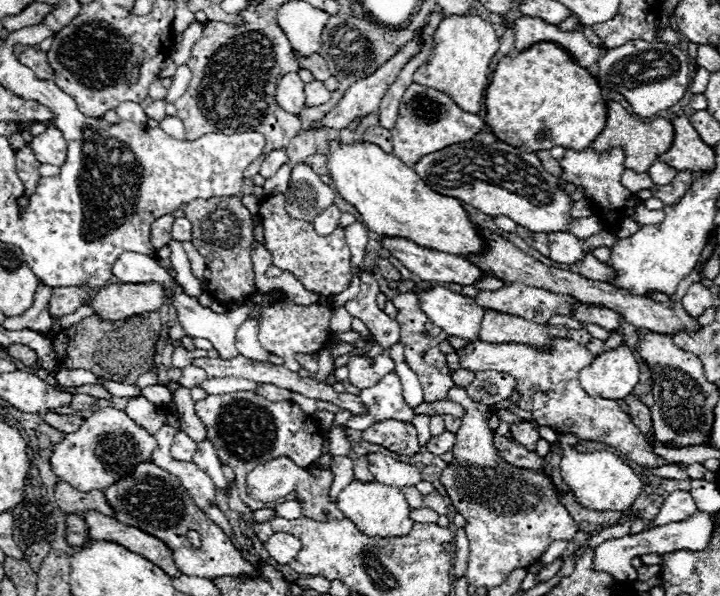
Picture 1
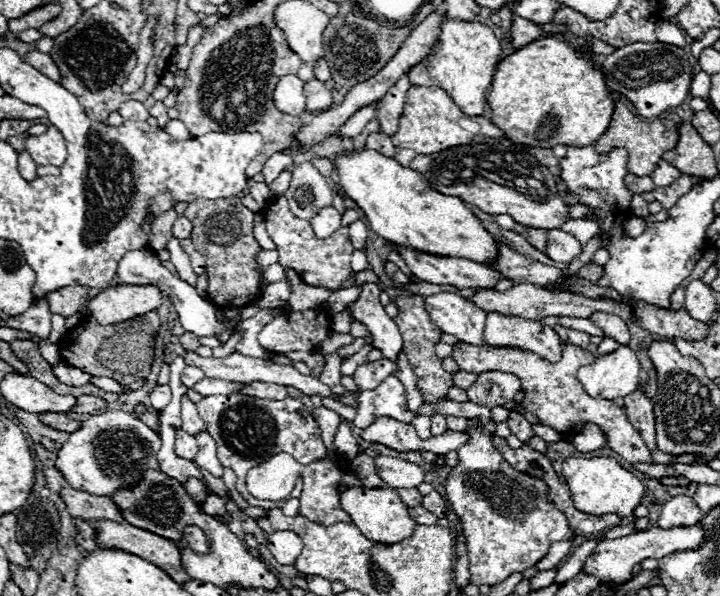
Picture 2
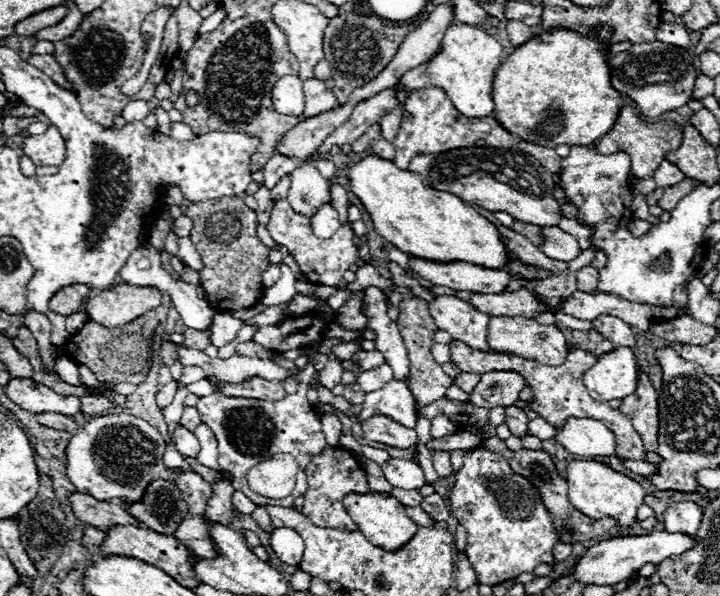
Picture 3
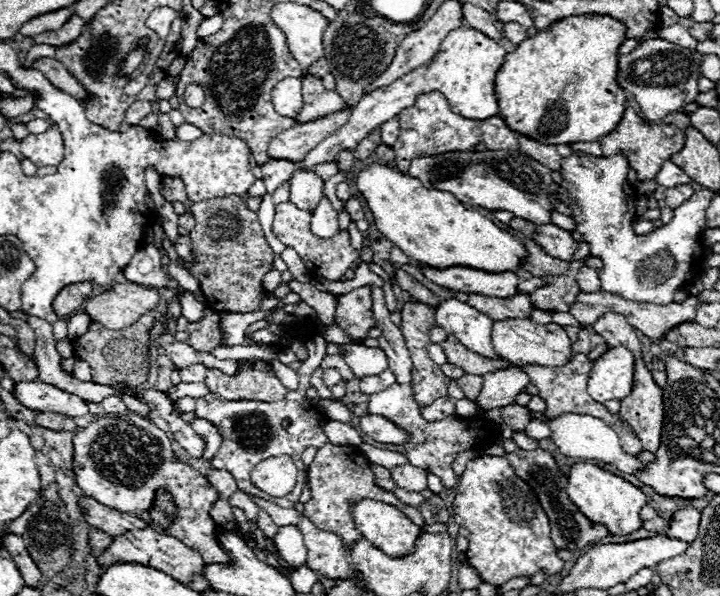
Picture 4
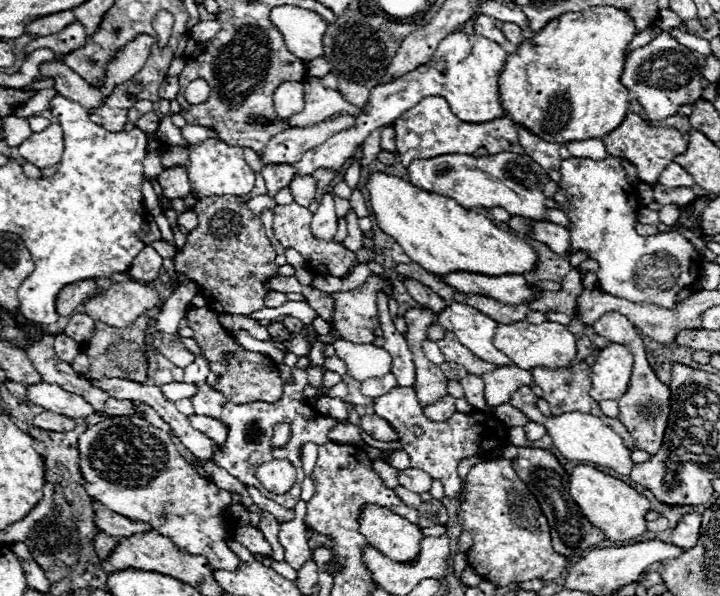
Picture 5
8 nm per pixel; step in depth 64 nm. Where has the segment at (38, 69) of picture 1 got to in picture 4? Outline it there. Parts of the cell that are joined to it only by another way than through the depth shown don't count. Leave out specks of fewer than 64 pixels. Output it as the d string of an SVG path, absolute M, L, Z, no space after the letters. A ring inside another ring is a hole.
M40 58L34 62L34 68L38 68L58 90L62 92L70 92L70 96L74 96L76 100L86 100L88 92L86 88L82 88L82 84L78 84L78 80L74 80L74 76L54 58Z

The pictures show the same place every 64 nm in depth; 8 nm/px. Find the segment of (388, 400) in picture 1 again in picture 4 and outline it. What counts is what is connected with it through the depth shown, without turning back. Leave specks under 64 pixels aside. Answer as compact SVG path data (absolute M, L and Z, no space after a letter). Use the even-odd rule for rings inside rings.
M392 384L390 388L370 396L368 414L384 416L390 422L394 422L398 428L410 434L410 440L404 444L409 463L436 474L448 490L456 488L456 484L458 484L458 476L454 474L452 469L454 458L460 452L472 450L478 444L490 444L492 440L496 440L498 430L500 430L500 426L494 426L486 418L462 418L462 416L456 416L456 414L448 416L444 420L428 422L428 420L422 418L420 407L414 399L412 388L406 386L406 384Z

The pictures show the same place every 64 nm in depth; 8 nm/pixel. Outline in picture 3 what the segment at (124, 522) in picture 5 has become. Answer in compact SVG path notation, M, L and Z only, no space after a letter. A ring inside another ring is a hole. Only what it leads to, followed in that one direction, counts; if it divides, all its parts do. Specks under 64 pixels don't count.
M82 492L72 494L70 502L72 502L72 510L74 510L76 518L80 518L82 522L86 522L94 528L100 528L104 532L106 532L106 528L110 528L110 524L134 524L138 528L144 526L144 524L138 524L138 520L134 520L120 506L94 500L92 496L82 494Z

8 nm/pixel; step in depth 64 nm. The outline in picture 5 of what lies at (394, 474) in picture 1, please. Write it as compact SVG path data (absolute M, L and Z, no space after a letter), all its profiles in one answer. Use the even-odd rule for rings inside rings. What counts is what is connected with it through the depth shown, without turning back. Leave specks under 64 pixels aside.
M418 468L400 470L398 472L398 480L400 480L400 486L404 486L410 492L416 492L416 494L430 492L430 488L432 488L432 478L426 472L418 470Z

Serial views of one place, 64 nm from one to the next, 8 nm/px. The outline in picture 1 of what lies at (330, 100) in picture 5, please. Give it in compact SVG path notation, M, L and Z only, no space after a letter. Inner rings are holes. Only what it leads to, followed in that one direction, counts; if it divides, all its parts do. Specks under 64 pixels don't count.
M318 80L308 82L306 88L304 88L304 92L306 92L306 106L308 106L308 108L312 108L312 106L322 106L322 104L326 104L326 102L330 100L330 92L328 92L328 90L324 88L324 84L318 82Z

